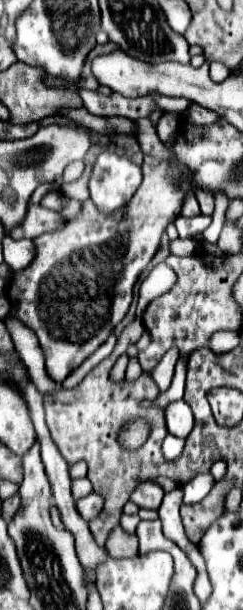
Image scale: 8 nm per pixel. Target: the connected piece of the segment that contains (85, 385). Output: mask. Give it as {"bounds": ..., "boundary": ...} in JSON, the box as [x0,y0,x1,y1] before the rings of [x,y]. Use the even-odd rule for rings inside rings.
{"bounds":[45,318,213,548],"boundary":[[[135,318],[117,338],[111,356],[105,358],[99,366],[95,366],[77,388],[73,390],[63,388],[59,390],[59,394],[45,394],[45,414],[47,414],[47,426],[51,430],[53,442],[57,444],[67,464],[73,464],[79,460],[85,460],[89,464],[87,478],[91,480],[93,490],[105,498],[105,506],[101,514],[89,522],[91,534],[101,548],[105,546],[111,530],[119,524],[123,506],[129,500],[129,494],[137,486],[137,482],[167,476],[175,480],[177,484],[183,484],[195,478],[197,474],[209,472],[209,468],[213,466],[213,462],[195,462],[195,458],[191,456],[179,456],[183,458],[183,462],[179,462],[179,458],[170,462],[163,457],[161,442],[168,434],[164,410],[159,406],[148,408],[141,406],[142,400],[155,402],[153,400],[153,378],[149,374],[143,374],[135,382],[127,382],[127,380],[111,382],[109,372],[115,360],[121,356],[121,352],[129,348],[129,344],[135,344],[139,340],[143,330],[145,326],[141,318]],[[137,417],[146,418],[151,427],[150,434],[147,442],[139,450],[127,452],[117,444],[117,432],[125,420]],[[155,446],[157,446],[157,452],[155,452]]]}

